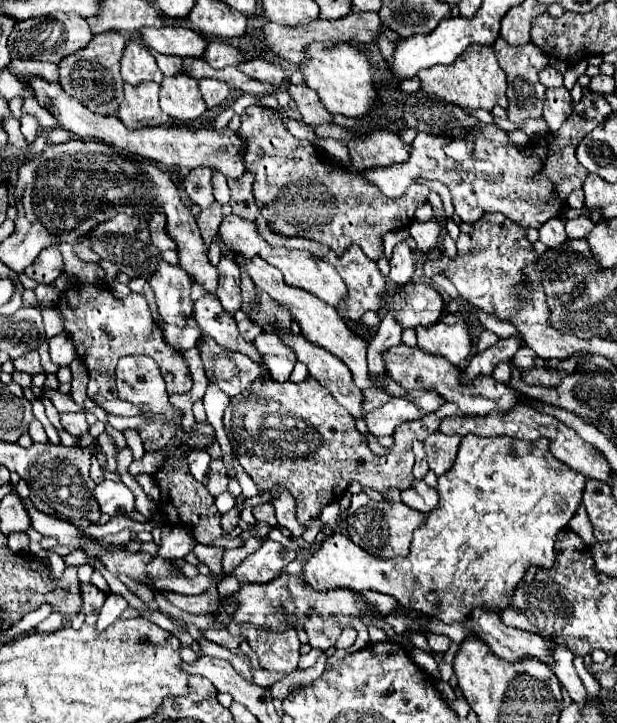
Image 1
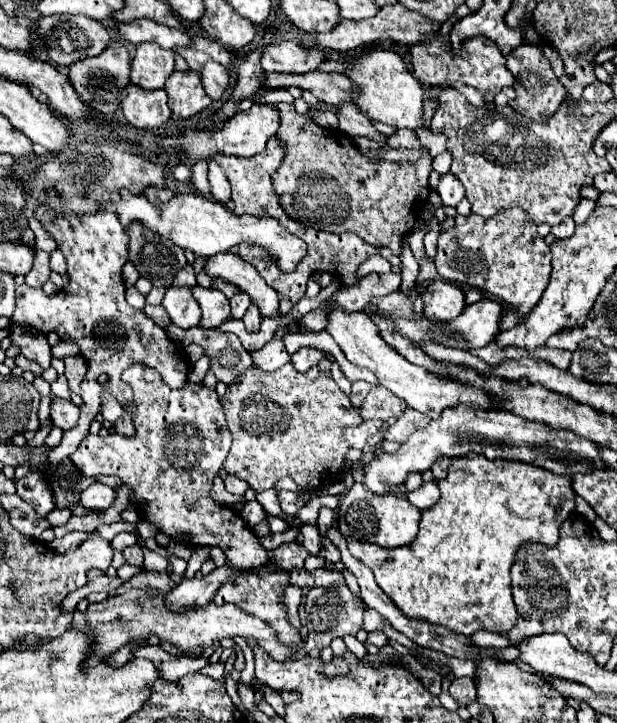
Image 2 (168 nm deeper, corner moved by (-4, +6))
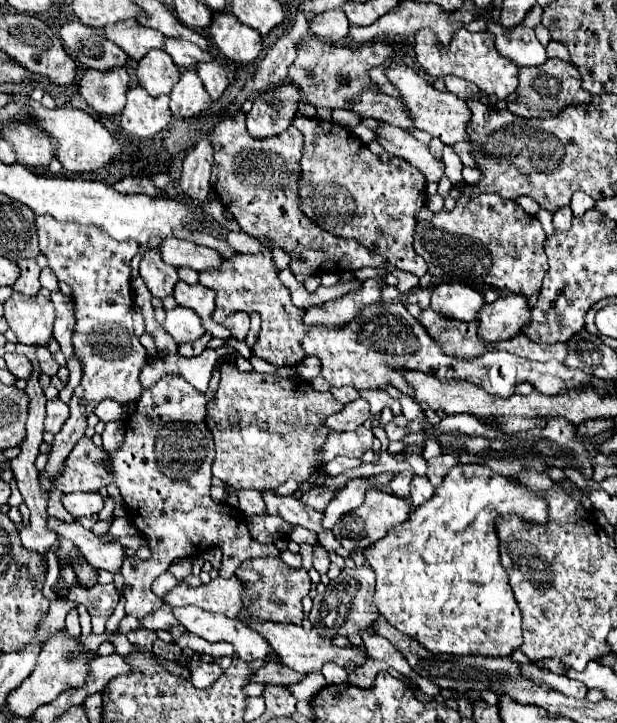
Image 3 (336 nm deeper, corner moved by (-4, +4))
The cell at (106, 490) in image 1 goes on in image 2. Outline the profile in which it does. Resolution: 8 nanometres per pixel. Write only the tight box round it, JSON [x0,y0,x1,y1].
[77,483,115,511]

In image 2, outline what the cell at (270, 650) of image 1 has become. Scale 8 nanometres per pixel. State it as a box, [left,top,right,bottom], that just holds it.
[213,565,303,647]

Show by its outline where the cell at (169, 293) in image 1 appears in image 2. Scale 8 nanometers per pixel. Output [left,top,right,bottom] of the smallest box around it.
[163,287,201,329]

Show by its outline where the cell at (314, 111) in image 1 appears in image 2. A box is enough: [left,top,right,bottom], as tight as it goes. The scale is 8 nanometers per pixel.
[337,103,387,143]

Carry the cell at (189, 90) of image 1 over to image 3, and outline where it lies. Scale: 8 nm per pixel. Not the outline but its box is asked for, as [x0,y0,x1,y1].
[169,69,211,117]

